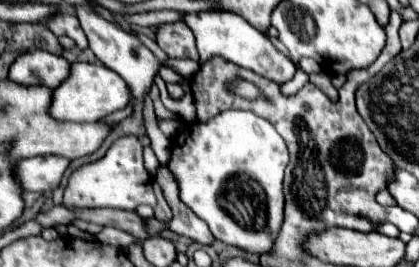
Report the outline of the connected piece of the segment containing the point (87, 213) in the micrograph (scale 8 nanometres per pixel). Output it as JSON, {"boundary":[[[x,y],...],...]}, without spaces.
{"boundary":[[[76,209],[74,213],[78,213],[80,219],[84,221],[92,221],[92,223],[98,223],[102,227],[110,225],[110,227],[116,227],[116,229],[122,229],[130,235],[134,235],[136,239],[144,241],[148,237],[152,237],[146,229],[146,223],[144,219],[136,213],[136,211],[116,211],[116,209]]]}

